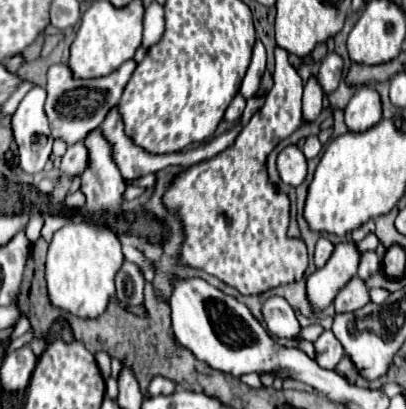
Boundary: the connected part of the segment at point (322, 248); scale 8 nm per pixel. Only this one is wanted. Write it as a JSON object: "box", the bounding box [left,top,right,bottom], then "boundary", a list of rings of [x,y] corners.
{"box":[315,237,335,267],"boundary":[[[321,237],[315,247],[315,265],[323,267],[327,263],[327,259],[333,255],[333,251],[335,251],[335,245],[327,237]]]}

